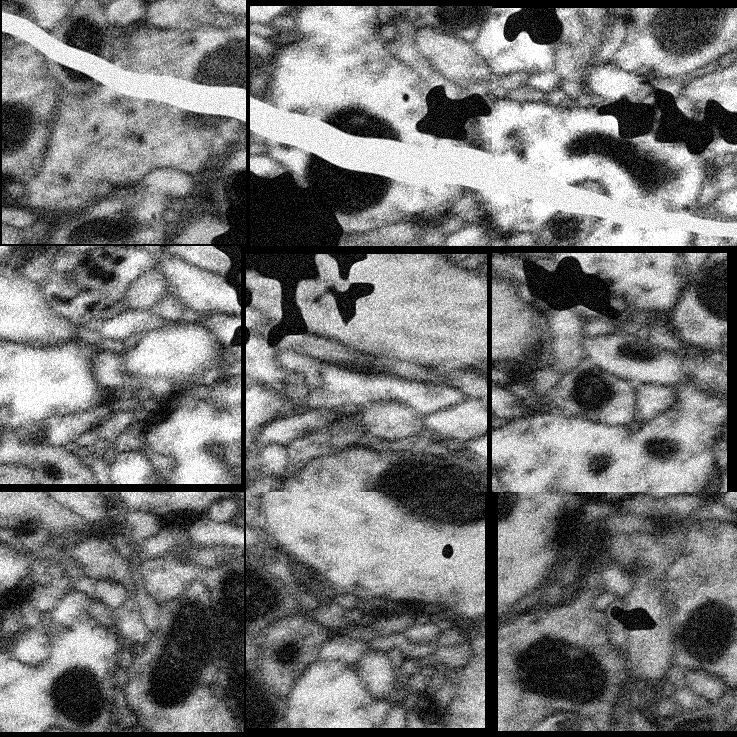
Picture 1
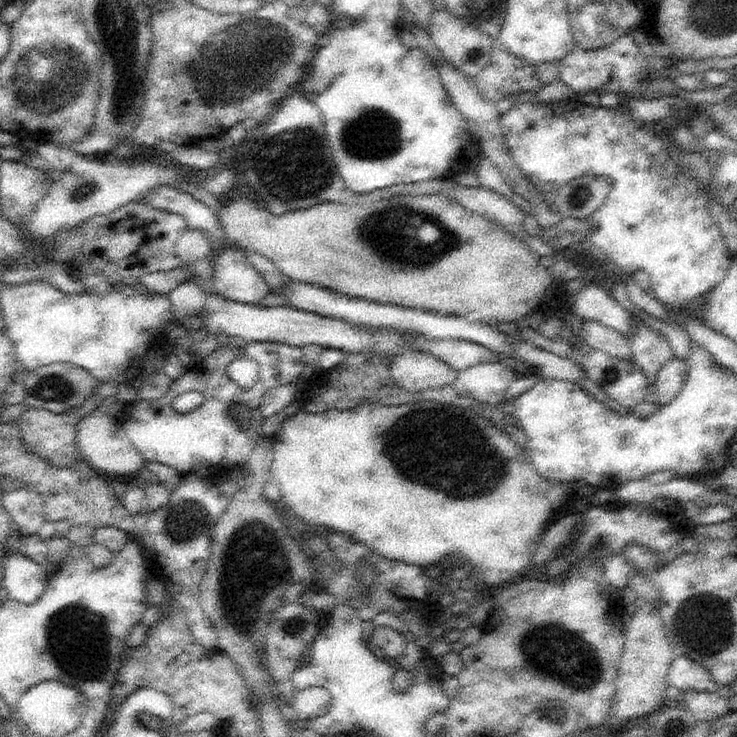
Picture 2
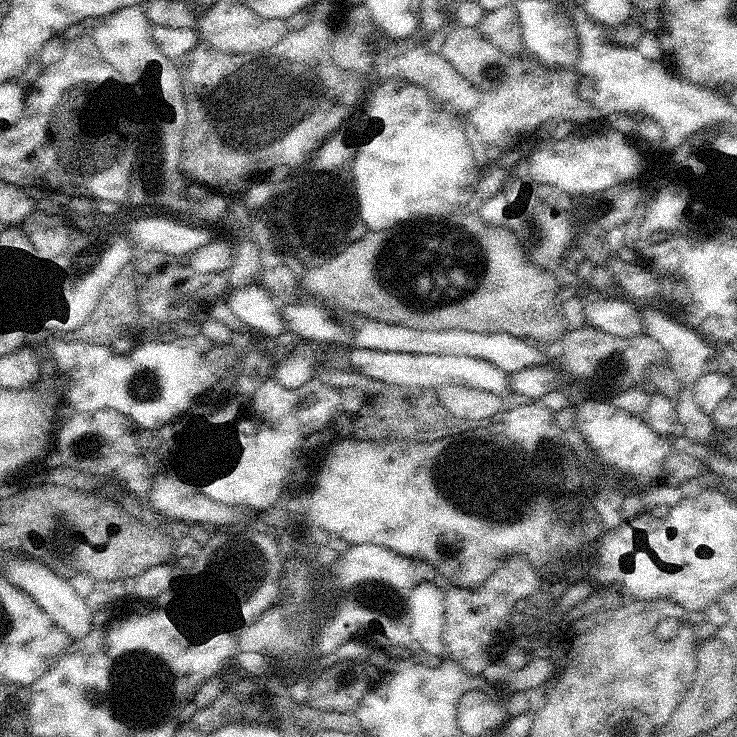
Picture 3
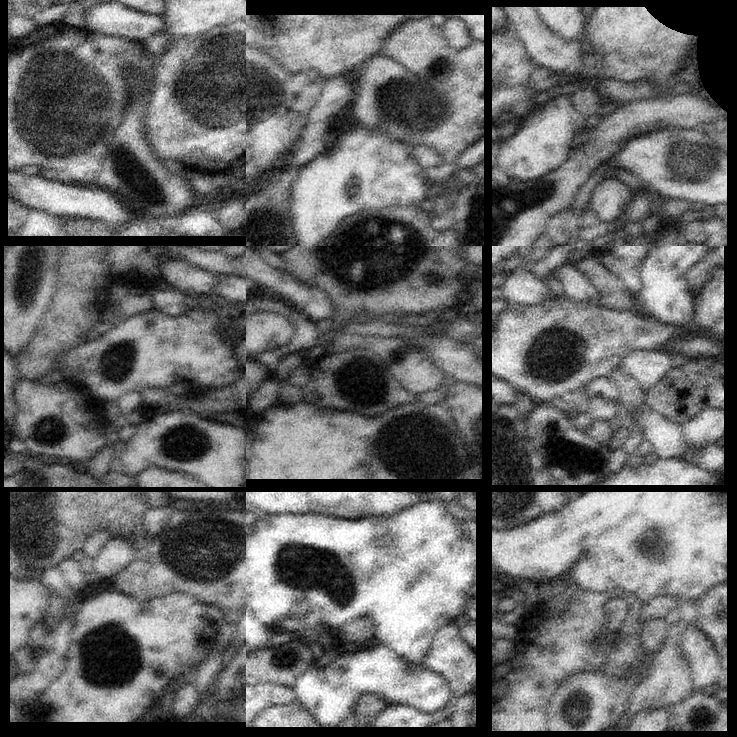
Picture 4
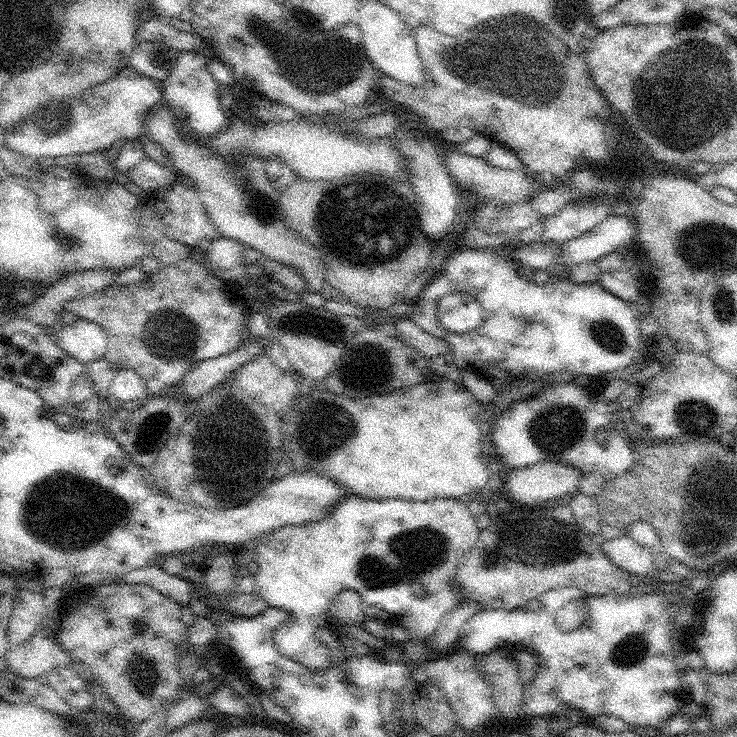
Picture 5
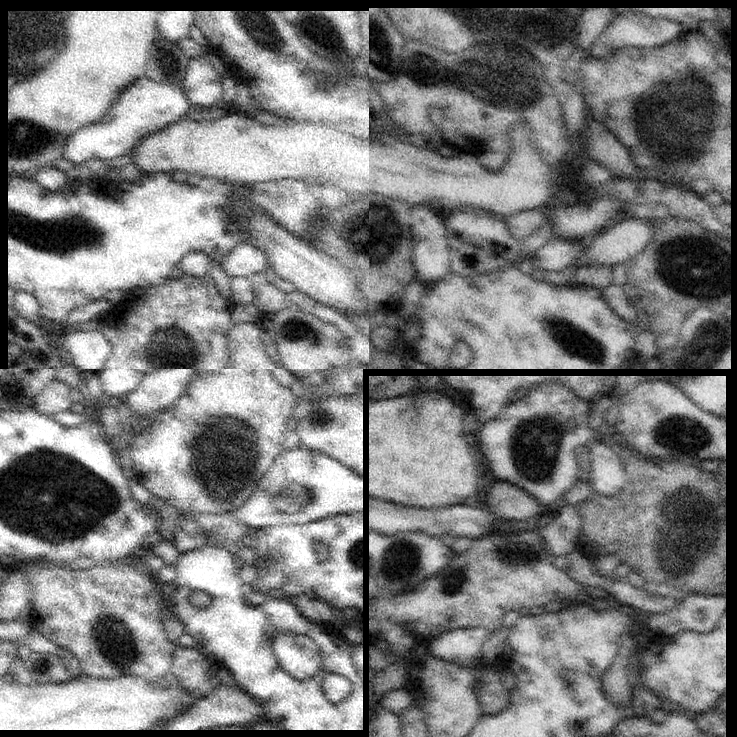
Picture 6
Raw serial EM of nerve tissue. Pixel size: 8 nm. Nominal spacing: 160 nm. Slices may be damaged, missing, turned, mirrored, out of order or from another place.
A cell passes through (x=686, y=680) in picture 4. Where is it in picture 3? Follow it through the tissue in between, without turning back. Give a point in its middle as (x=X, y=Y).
(x=712, y=699)

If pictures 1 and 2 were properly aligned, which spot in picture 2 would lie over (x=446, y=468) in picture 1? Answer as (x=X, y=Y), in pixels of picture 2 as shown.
(x=463, y=420)

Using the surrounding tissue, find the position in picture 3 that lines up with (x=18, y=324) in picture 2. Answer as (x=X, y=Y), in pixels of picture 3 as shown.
(x=55, y=380)

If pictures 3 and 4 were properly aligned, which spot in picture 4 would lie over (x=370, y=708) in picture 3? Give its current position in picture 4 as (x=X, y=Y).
(x=307, y=685)

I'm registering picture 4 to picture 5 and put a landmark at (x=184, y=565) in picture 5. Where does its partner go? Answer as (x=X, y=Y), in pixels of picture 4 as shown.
(x=545, y=588)

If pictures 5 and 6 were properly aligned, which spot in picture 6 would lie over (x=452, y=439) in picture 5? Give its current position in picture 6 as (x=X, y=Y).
(x=438, y=455)

